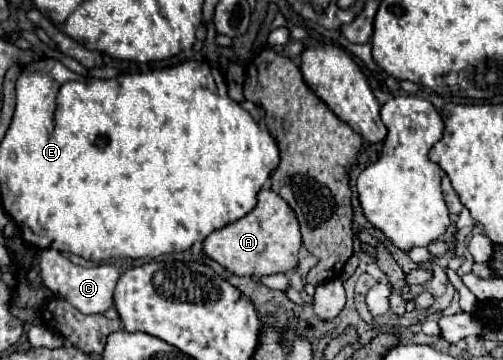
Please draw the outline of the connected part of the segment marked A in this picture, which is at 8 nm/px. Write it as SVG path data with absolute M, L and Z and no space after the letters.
M261 189L257 195L257 207L245 217L213 231L203 241L203 253L217 261L221 267L235 275L263 277L273 273L287 273L297 265L297 253L301 247L299 223L291 207L271 189Z

